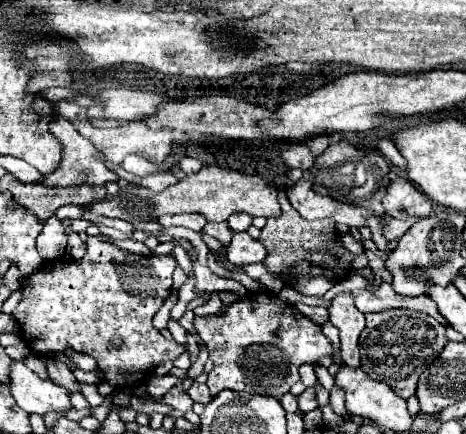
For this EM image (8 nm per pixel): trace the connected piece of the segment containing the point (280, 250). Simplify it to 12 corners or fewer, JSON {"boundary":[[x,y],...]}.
{"boundary":[[279,190],[281,215],[259,240],[280,276],[338,280],[354,256],[336,222],[303,219]]}

